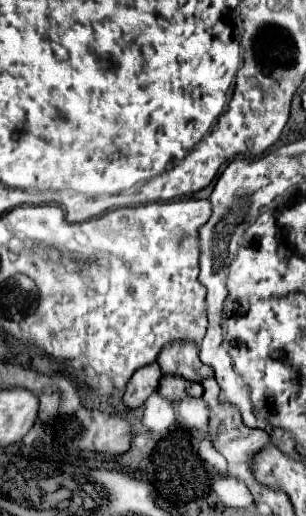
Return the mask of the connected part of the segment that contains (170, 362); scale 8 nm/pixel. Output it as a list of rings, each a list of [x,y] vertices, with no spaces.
[[[175,342],[163,348],[157,364],[163,374],[181,376],[189,382],[203,382],[213,376],[213,370],[199,360],[199,348],[193,342]]]

